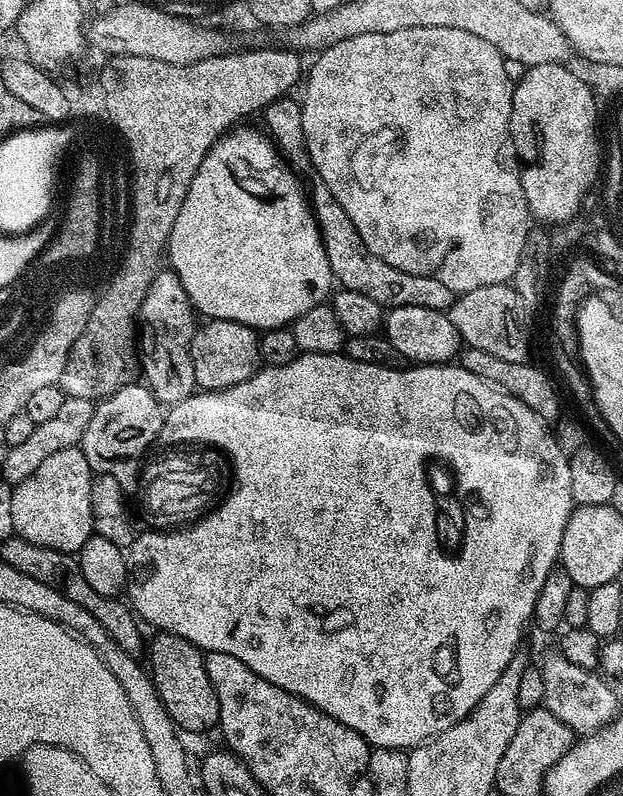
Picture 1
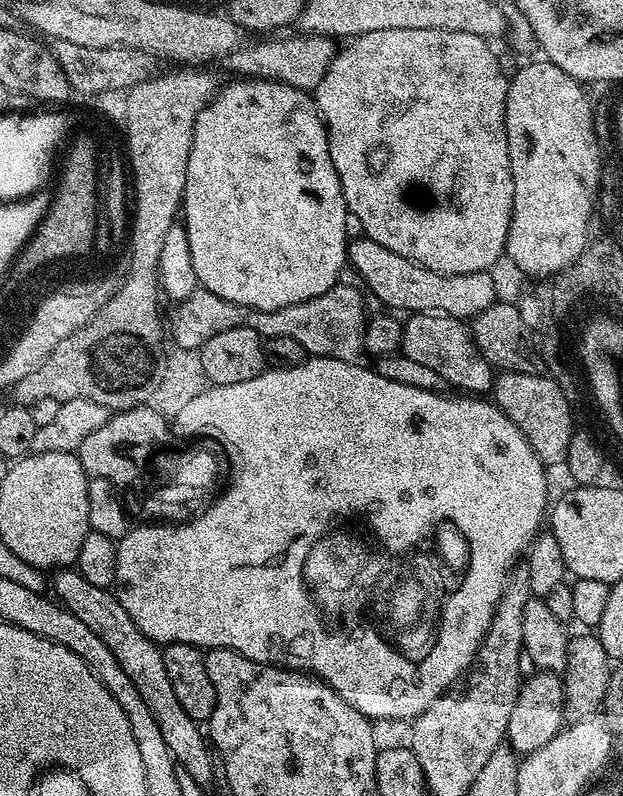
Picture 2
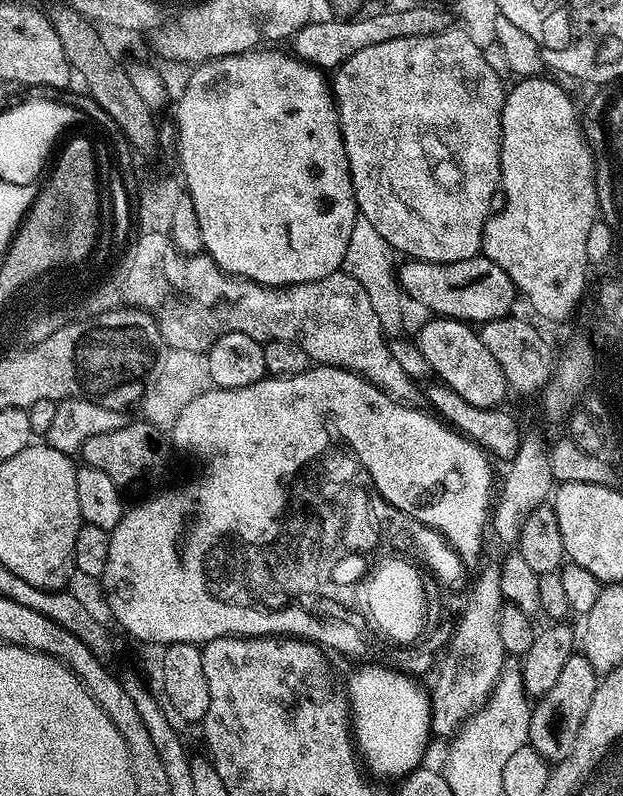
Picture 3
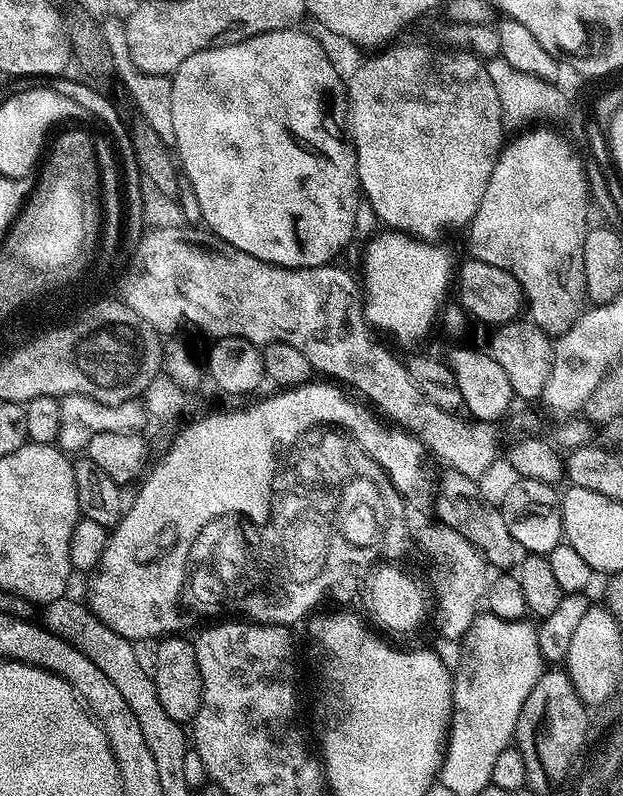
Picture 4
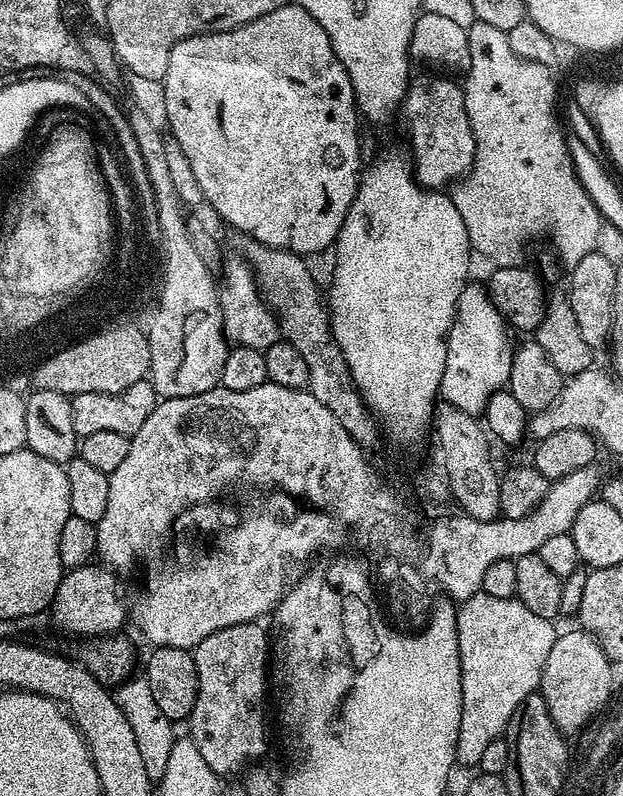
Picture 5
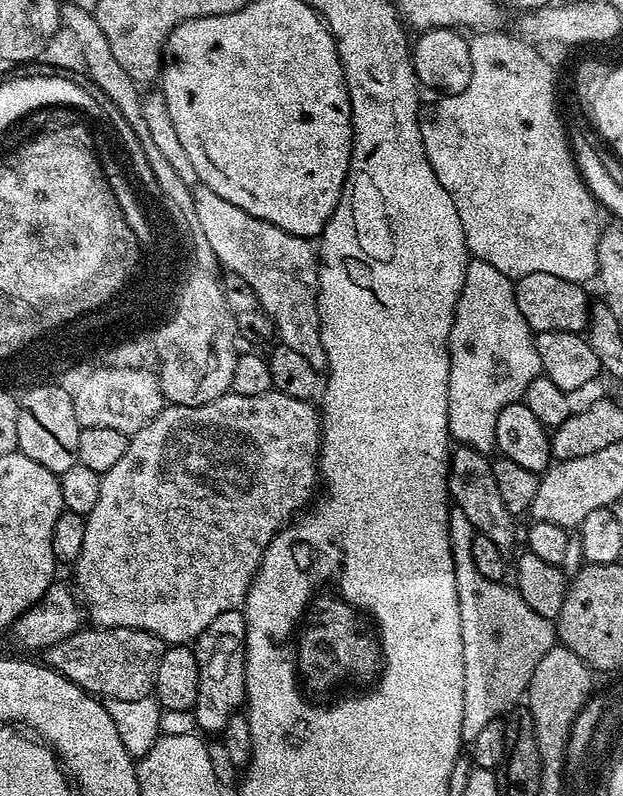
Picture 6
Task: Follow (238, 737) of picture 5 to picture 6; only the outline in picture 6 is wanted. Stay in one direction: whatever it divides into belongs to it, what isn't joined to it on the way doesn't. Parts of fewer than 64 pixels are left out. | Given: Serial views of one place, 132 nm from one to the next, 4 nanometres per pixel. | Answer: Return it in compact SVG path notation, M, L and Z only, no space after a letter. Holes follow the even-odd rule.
M243 611L218 614L206 630L194 641L194 651L198 662L198 698L194 715L196 727L201 733L223 733L226 722L237 715L245 703L246 662L244 661L244 643L246 626Z

